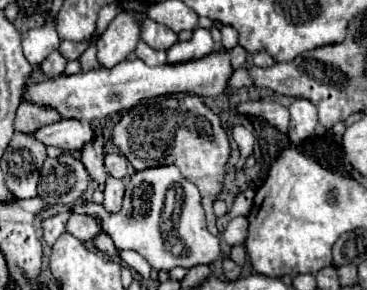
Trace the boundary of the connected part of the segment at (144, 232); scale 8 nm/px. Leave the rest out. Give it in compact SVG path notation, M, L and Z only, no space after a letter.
M166 165L166 167L154 167L154 169L144 169L132 175L132 179L126 185L126 195L124 195L124 203L122 203L122 211L116 213L108 213L102 205L96 203L78 203L72 207L72 213L80 213L80 215L88 215L94 219L102 221L102 229L112 237L114 245L118 249L132 249L136 253L140 253L156 271L170 271L174 267L196 267L196 265L210 265L220 257L220 237L212 235L206 227L206 213L200 201L200 193L198 187L194 187L194 183L190 183L188 179L184 179L178 171L178 167L174 165Z

